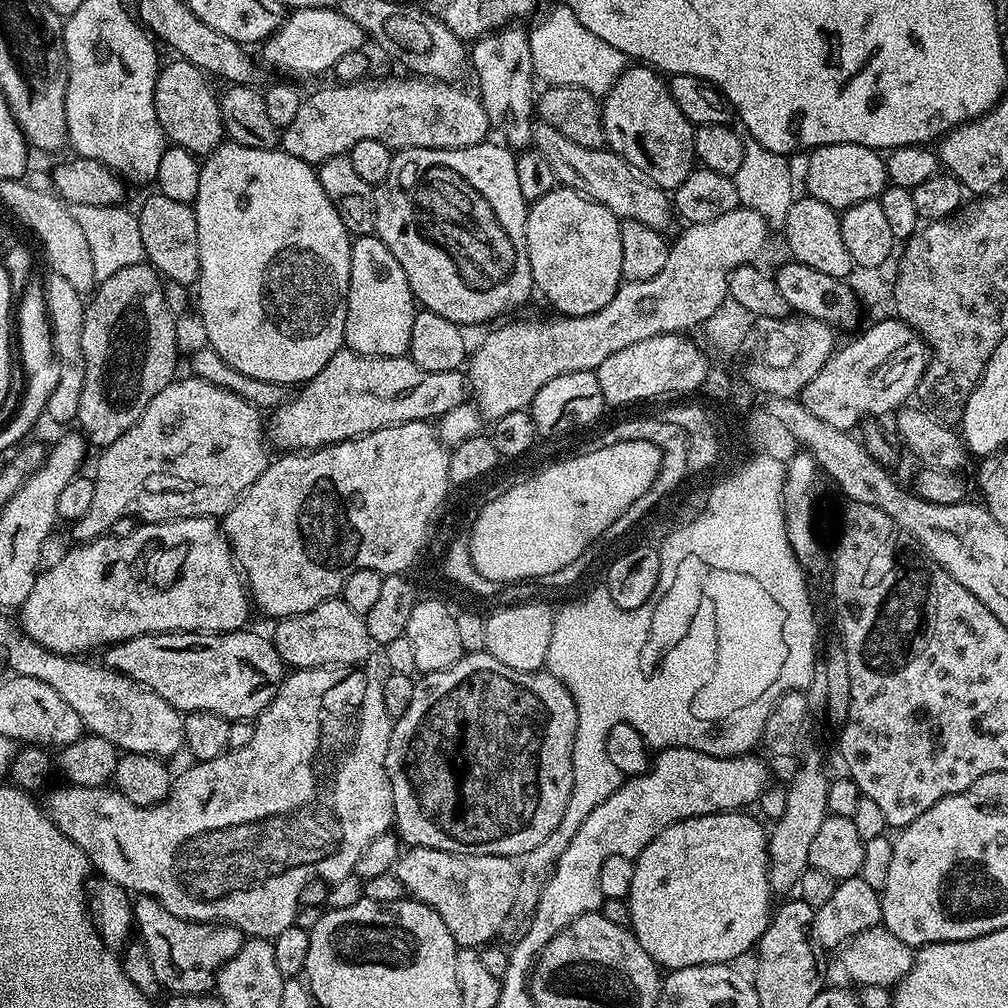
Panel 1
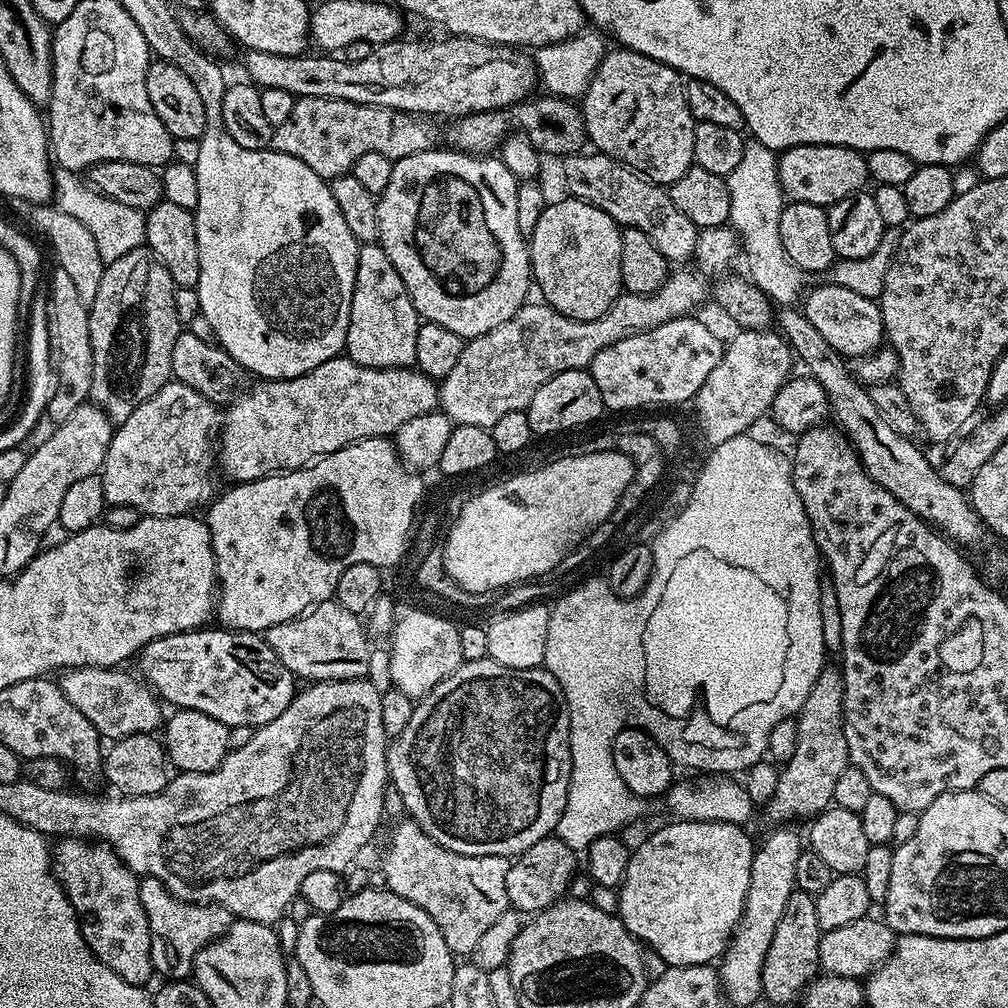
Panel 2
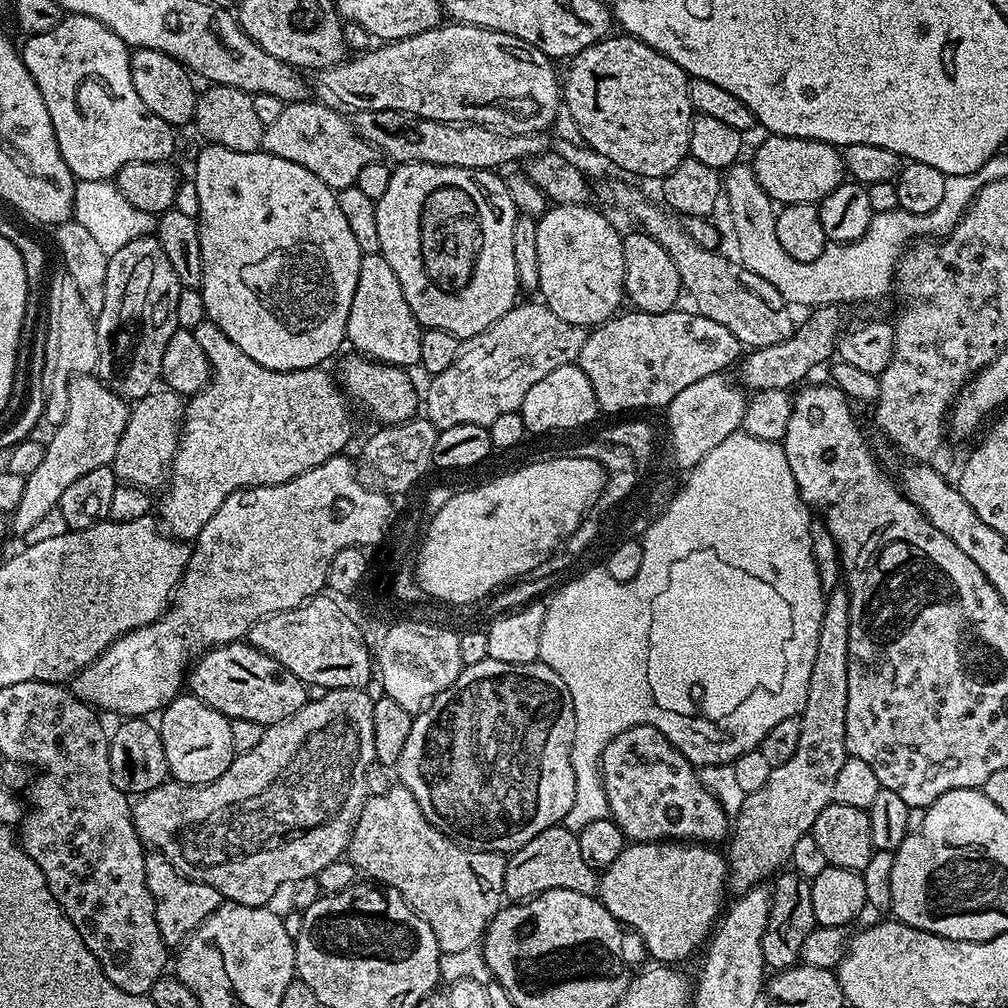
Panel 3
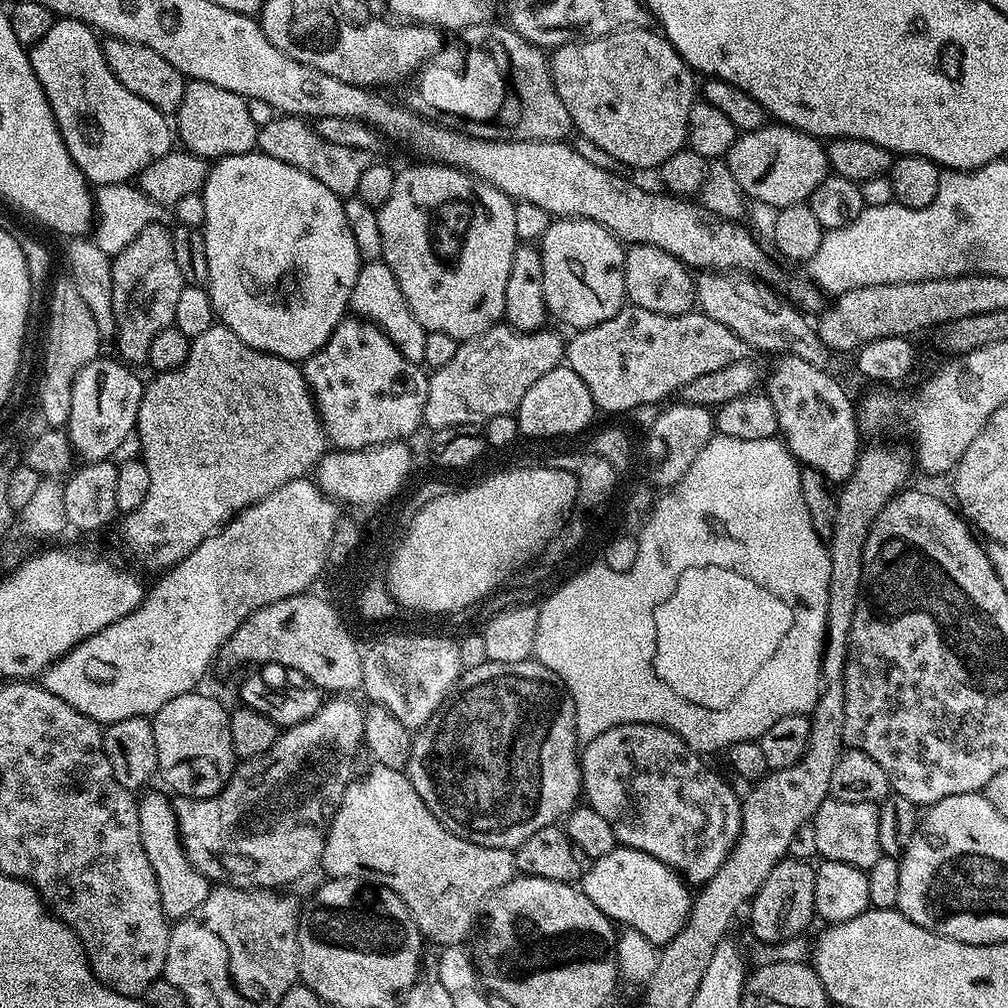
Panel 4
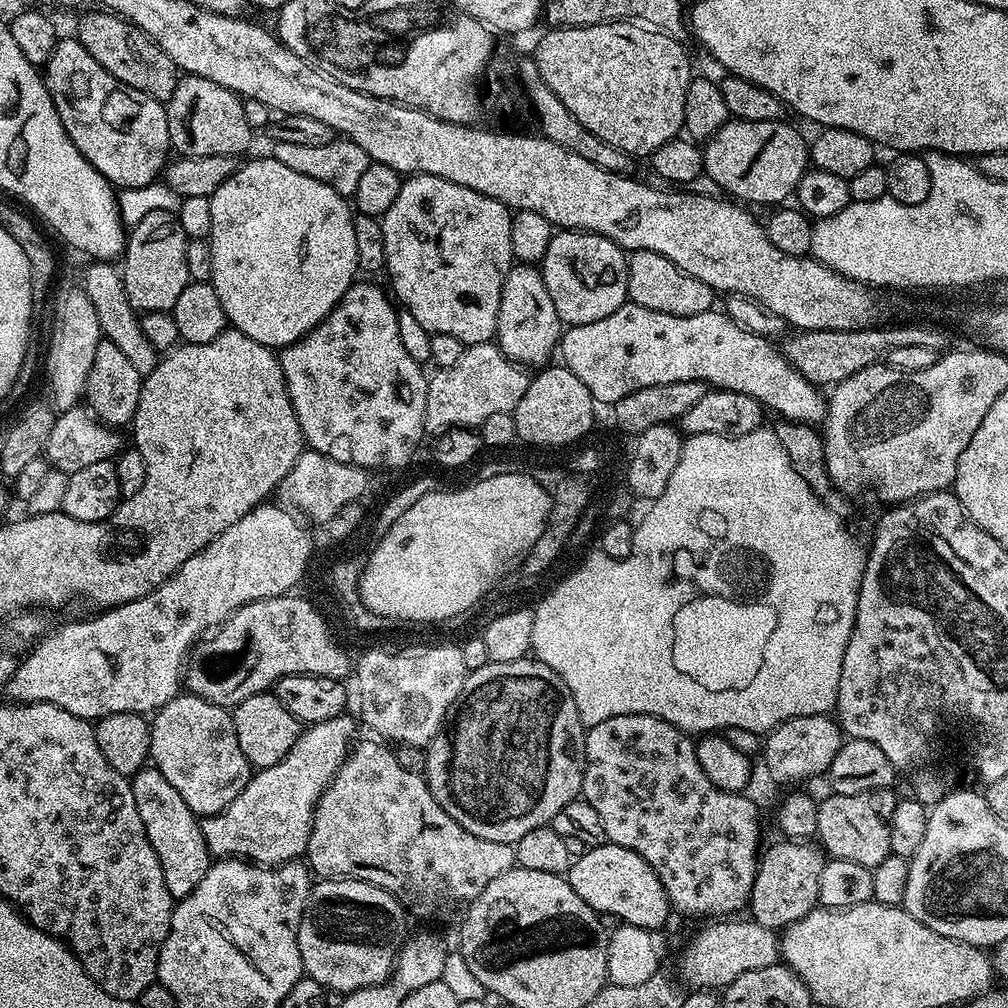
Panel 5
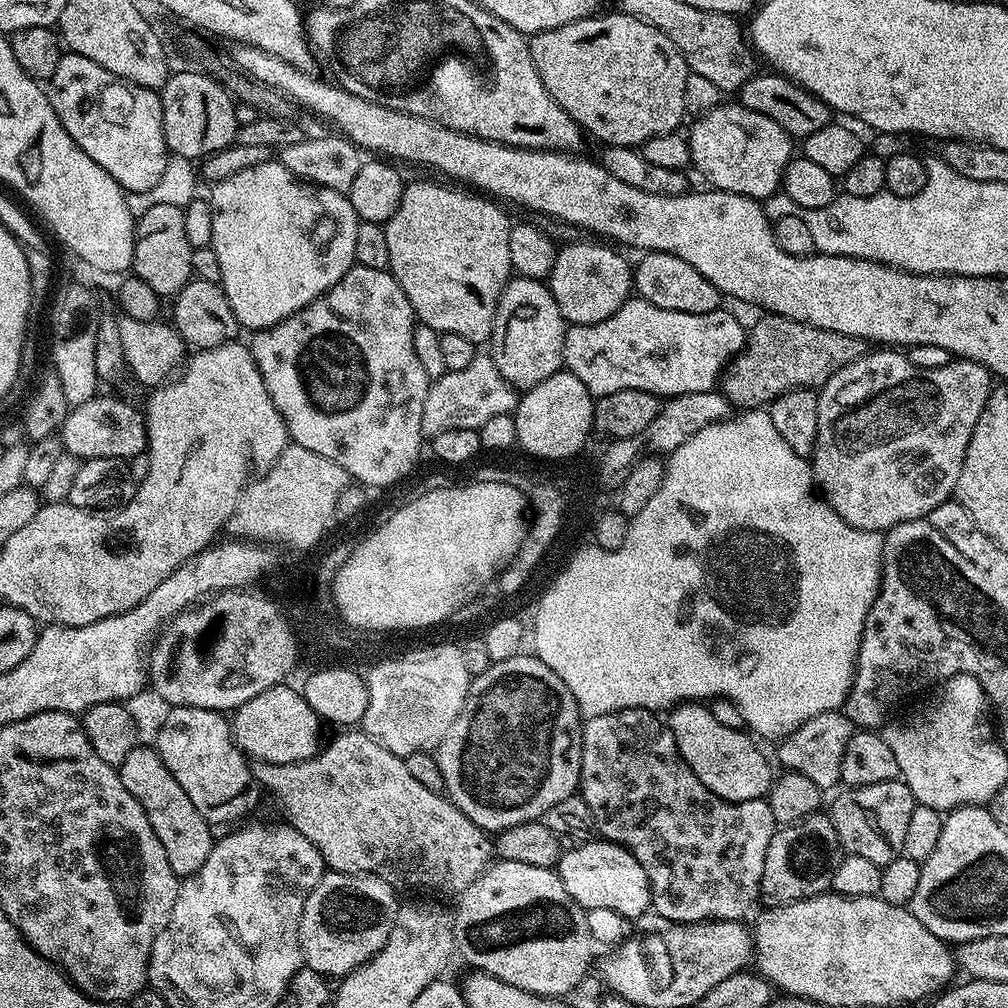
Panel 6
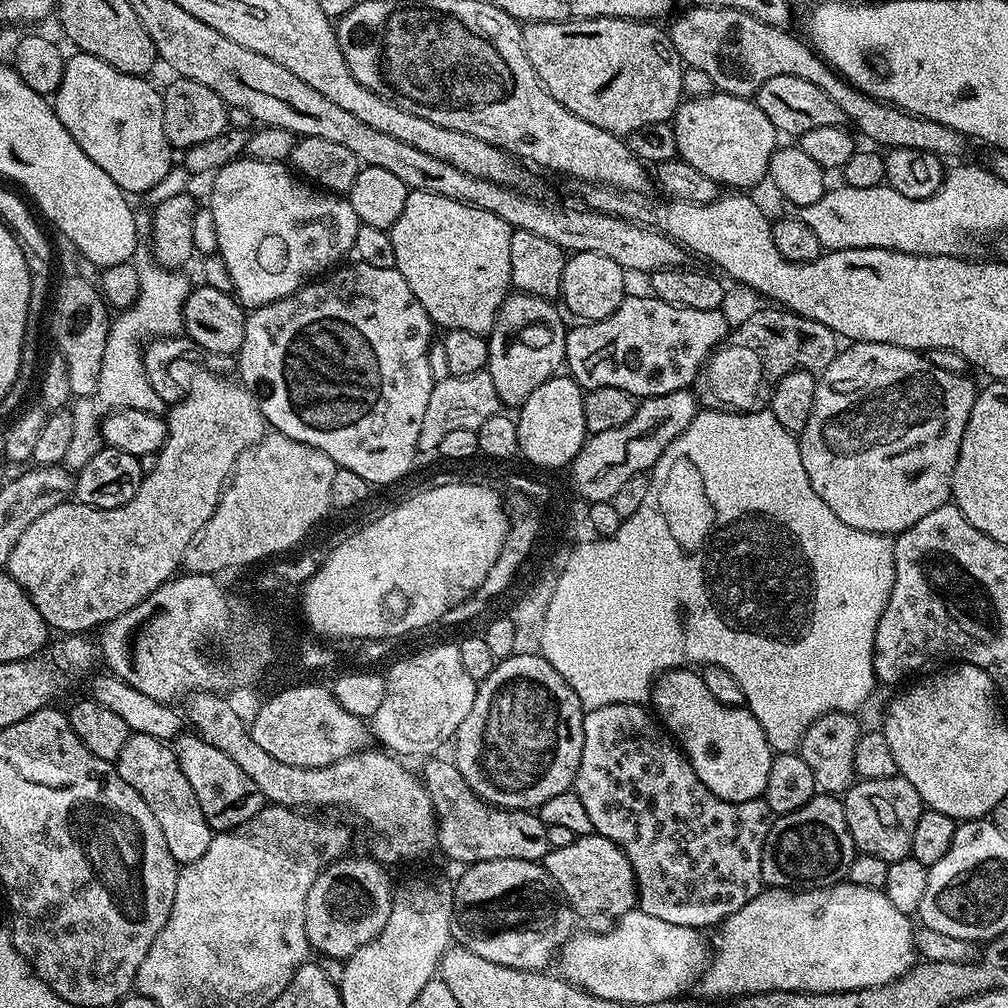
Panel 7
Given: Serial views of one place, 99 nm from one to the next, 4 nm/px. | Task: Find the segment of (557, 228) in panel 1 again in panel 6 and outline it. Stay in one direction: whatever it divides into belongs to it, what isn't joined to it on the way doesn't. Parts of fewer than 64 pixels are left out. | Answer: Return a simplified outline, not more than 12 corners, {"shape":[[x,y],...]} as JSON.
{"shape":[[604,242],[563,245],[548,289],[569,325],[597,324],[633,291]]}

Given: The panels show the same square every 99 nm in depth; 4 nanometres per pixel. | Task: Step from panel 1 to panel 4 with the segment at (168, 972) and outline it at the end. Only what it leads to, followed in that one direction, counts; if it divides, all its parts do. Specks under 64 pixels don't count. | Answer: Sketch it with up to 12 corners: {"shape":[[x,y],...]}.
{"shape":[[139,797],[142,850],[162,910],[186,918],[210,882],[189,862],[172,800]]}

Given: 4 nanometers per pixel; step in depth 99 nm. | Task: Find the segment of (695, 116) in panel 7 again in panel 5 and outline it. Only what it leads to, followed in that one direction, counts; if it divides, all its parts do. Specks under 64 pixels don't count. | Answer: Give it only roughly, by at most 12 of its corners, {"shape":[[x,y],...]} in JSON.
{"shape":[[784,118],[729,119],[703,175],[745,205],[783,205],[810,168]]}

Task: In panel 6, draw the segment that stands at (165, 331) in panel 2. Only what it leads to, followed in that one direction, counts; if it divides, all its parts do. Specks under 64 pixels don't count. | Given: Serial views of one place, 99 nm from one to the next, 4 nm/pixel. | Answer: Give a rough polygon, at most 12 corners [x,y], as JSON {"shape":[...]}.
{"shape":[[150,206],[136,220],[131,271],[161,298],[193,279],[186,218]]}

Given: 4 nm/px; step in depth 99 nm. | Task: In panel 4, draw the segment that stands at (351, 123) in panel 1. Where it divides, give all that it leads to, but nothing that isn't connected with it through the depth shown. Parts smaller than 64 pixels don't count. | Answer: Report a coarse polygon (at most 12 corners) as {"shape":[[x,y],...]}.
{"shape":[[277,114],[256,148],[341,198],[355,197],[373,157]]}

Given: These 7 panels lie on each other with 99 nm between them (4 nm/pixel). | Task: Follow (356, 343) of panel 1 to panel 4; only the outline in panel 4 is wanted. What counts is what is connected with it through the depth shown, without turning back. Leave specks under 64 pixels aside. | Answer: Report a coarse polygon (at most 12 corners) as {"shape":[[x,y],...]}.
{"shape":[[383,259],[361,263],[348,307],[423,365],[428,331]]}

